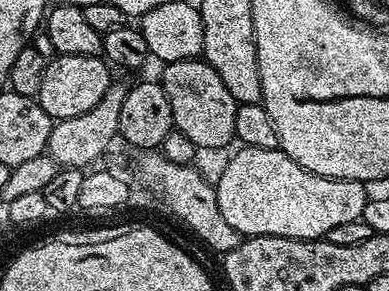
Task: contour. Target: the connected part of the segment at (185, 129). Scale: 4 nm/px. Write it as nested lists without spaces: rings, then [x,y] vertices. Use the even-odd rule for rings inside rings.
[[[202,58],[173,61],[162,68],[161,82],[165,97],[169,97],[169,109],[173,109],[174,130],[185,133],[196,149],[223,147],[235,139],[233,121],[237,117],[239,104],[233,93],[225,89],[225,81],[217,77],[213,69]]]

